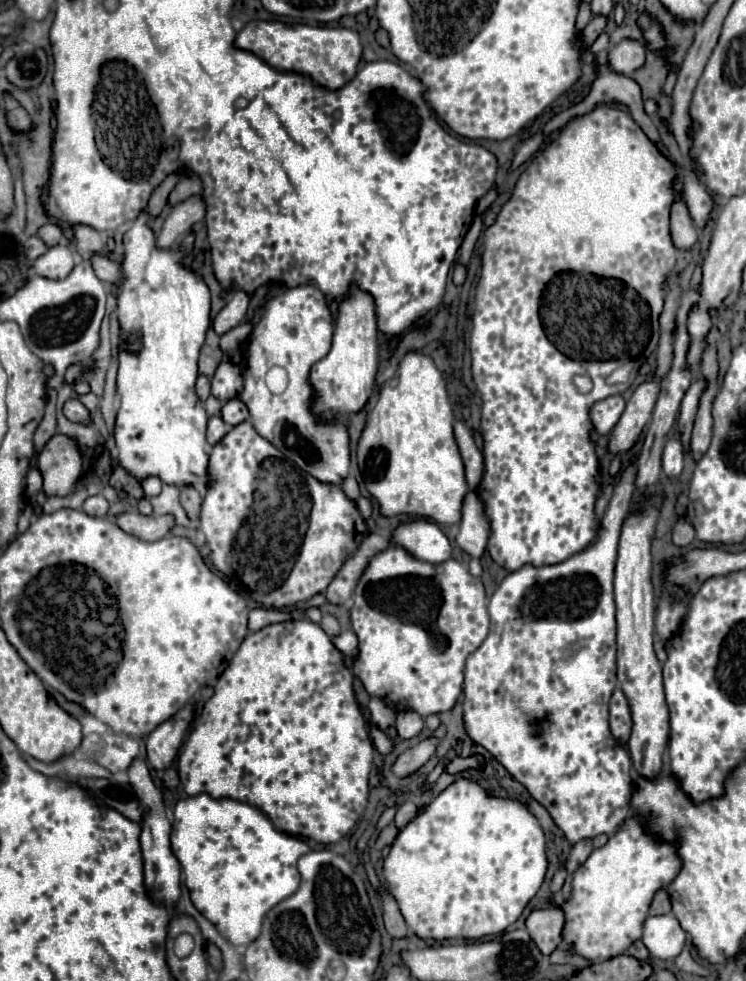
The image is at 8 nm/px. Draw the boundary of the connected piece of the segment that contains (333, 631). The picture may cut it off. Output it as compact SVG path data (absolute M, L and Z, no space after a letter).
M323 614L323 620L321 620L321 628L331 636L331 638L335 638L335 636L339 636L341 634L341 628L339 628L339 622L331 616L331 614Z

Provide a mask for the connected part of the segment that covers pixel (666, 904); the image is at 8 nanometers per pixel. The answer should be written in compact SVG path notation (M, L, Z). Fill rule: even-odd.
M659 890L659 892L655 894L655 900L653 900L653 904L651 904L649 914L651 914L651 916L659 916L659 914L669 914L669 912L671 912L669 894L667 894L667 890Z

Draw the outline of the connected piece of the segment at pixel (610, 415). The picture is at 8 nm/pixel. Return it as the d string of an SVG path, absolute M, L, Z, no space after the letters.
M619 394L595 402L591 408L591 420L595 424L595 432L609 434L617 424L617 420L621 418L623 410L625 410L625 400Z

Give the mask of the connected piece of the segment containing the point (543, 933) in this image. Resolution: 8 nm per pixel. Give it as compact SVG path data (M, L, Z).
M561 906L551 908L539 908L529 914L527 918L527 930L539 950L543 954L551 954L557 946L563 944L563 926L565 926L565 914Z

